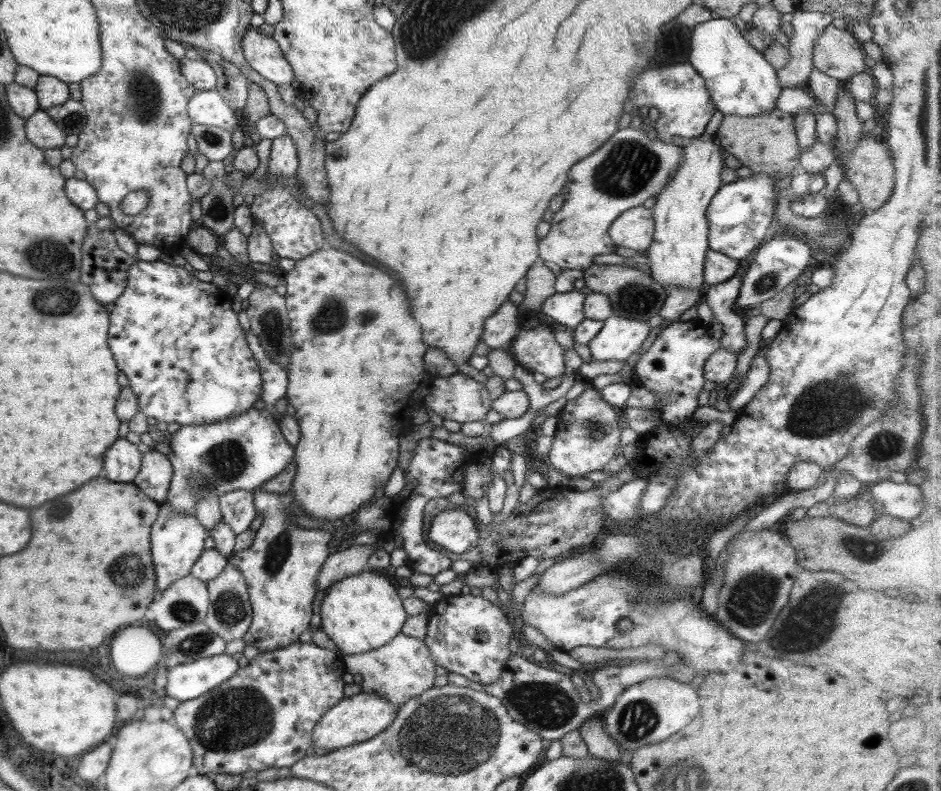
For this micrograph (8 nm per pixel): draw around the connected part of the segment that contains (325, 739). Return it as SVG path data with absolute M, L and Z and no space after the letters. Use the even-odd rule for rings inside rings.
M360 692L344 698L318 720L318 724L312 730L312 746L330 748L333 751L364 742L376 734L380 734L382 730L386 730L392 724L392 720L396 718L396 714L397 710L394 709L394 705L378 694Z

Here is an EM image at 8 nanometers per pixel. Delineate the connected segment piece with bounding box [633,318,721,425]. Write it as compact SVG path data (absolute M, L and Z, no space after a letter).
M692 319L689 322L671 322L665 330L654 340L652 347L645 352L633 368L635 381L641 386L652 390L661 398L662 419L673 425L680 425L693 418L694 411L699 407L698 397L705 386L703 369L708 358L721 348L719 340L712 338L708 332L708 325L700 319Z

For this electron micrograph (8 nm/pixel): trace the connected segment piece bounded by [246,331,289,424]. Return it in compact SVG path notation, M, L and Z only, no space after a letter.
M254 332L247 333L247 344L252 350L254 359L258 362L262 373L263 394L262 399L266 403L266 409L272 413L272 417L281 422L284 413L276 410L275 403L287 396L289 384L288 372L282 366L275 364L261 346L258 336Z

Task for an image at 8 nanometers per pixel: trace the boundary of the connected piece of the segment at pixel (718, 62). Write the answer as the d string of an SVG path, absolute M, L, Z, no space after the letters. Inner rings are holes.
M715 17L694 27L689 63L704 78L712 102L722 114L760 116L776 108L776 100L782 92L777 70L744 38L731 19Z

